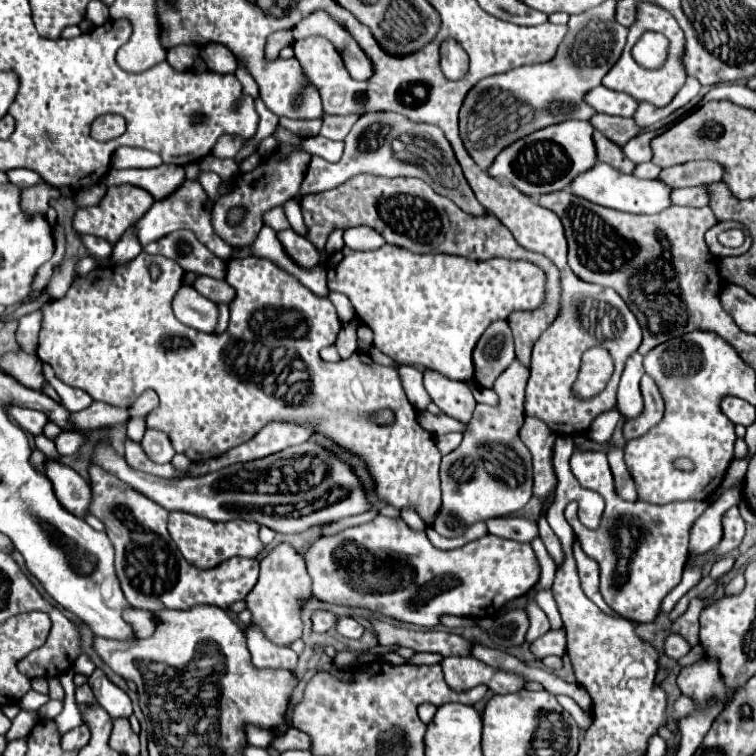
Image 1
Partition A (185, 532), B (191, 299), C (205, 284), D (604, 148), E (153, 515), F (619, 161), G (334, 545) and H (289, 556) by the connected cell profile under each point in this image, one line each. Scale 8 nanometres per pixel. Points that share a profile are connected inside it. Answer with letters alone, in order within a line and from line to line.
A
B
C
D F
E
G
H

